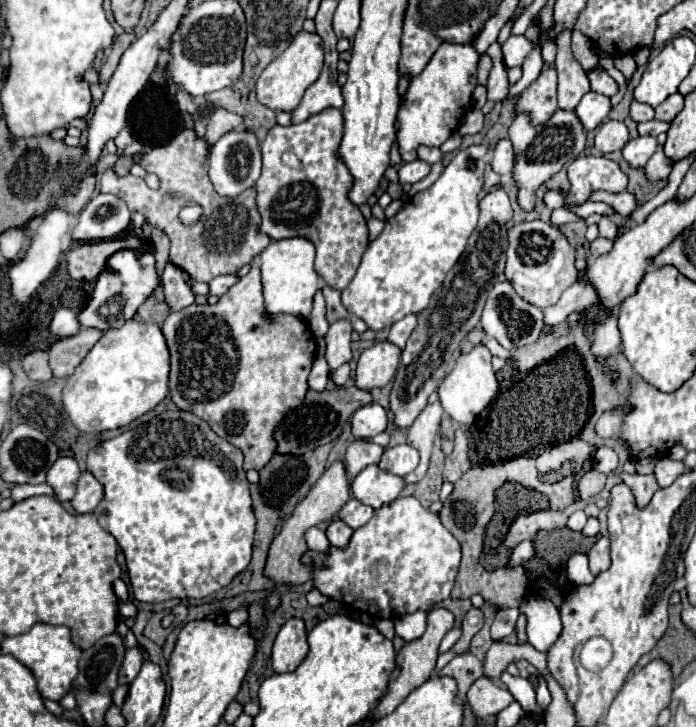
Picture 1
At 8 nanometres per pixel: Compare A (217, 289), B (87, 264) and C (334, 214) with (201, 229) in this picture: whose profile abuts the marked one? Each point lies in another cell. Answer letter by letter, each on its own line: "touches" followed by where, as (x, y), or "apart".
A: touches (221, 275)
B: touches (140, 213)
C: touches (260, 216)

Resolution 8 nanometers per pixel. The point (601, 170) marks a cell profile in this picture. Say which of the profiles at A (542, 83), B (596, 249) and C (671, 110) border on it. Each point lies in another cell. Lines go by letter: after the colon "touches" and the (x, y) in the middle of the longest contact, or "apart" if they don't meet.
A: apart
B: apart
C: apart

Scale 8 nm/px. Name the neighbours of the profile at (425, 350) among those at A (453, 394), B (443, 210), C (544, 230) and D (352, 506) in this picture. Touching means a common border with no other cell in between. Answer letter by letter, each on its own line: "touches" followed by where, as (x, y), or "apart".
A: touches (449, 371)
B: touches (456, 260)
C: touches (506, 248)
D: apart

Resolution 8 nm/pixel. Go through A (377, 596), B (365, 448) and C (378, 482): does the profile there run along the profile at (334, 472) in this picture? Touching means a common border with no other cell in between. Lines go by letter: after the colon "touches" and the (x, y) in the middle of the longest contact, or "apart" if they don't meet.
A: touches (308, 562)
B: touches (345, 469)
C: touches (349, 488)

